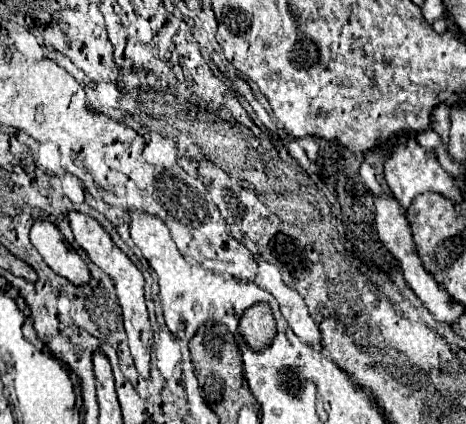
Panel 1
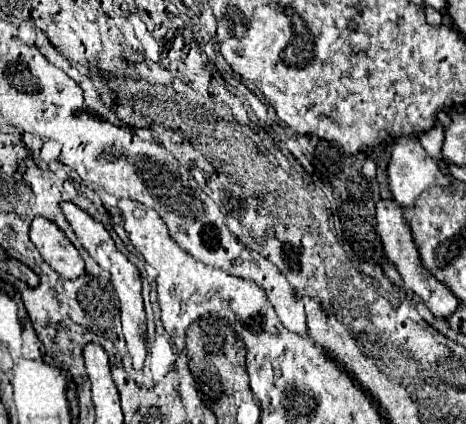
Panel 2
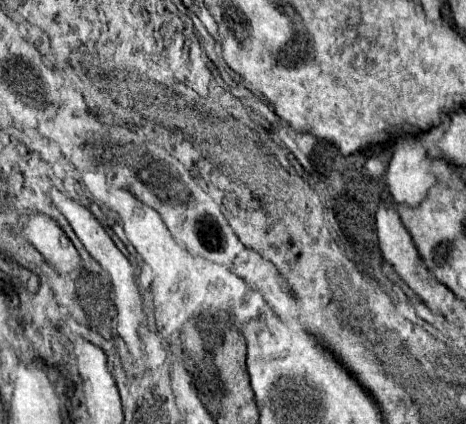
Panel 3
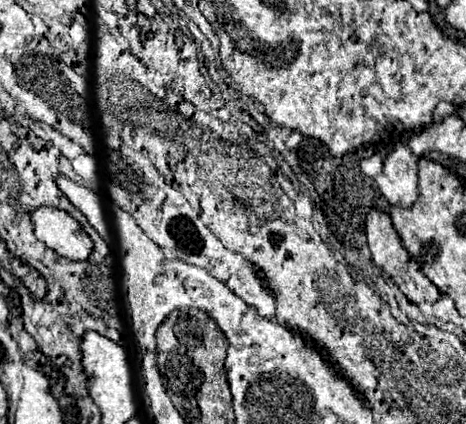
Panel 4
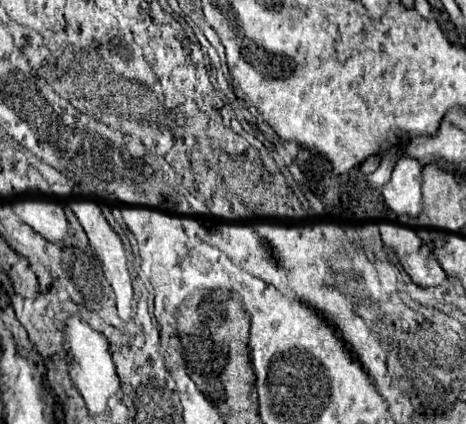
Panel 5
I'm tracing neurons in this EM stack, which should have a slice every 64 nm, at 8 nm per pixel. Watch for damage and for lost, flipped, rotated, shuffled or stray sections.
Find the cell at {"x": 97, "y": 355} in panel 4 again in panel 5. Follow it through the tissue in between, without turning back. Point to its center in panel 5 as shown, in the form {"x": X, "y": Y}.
{"x": 91, "y": 365}

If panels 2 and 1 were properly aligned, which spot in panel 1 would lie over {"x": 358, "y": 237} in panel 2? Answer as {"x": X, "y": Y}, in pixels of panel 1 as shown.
{"x": 358, "y": 237}

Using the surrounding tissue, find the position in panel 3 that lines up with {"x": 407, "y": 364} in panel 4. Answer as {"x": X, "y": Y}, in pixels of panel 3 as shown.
{"x": 413, "y": 363}

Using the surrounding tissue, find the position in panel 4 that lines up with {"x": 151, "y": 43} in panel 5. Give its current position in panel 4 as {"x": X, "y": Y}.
{"x": 139, "y": 37}

